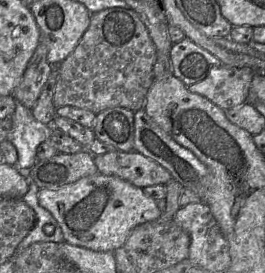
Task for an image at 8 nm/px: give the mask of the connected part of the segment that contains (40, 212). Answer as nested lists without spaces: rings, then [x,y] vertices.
[[[35,182],[30,183],[28,192],[21,198],[34,211],[35,225],[17,247],[17,252],[23,251],[36,242],[64,242],[64,235],[60,226],[52,214],[38,202],[37,193],[39,190],[40,188]]]

